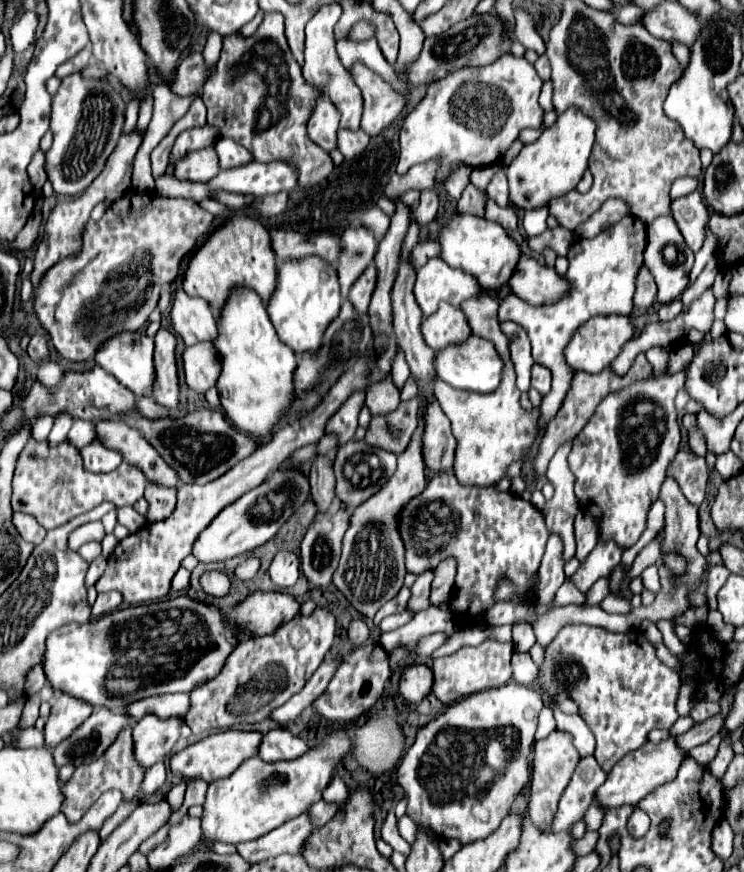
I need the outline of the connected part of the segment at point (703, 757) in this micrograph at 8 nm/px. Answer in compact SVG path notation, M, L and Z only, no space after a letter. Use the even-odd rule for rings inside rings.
M724 730L711 738L706 744L693 748L689 752L690 756L698 761L700 765L708 765L715 758L725 733L728 733L728 731Z

